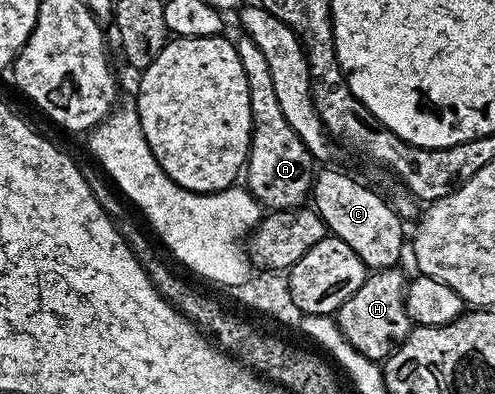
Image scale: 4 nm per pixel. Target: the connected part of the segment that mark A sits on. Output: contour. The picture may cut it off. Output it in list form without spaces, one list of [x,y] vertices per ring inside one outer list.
[[[246,34],[234,41],[237,54],[241,58],[241,66],[249,82],[249,102],[251,103],[251,151],[247,153],[245,165],[246,189],[267,210],[286,210],[300,207],[303,200],[308,199],[313,188],[313,177],[317,172],[317,164],[310,150],[297,138],[297,134],[285,122],[285,114],[281,114],[281,106],[277,102],[277,93],[273,91],[273,77],[269,74],[269,62],[265,62],[265,54],[261,54],[261,46],[253,42]]]

